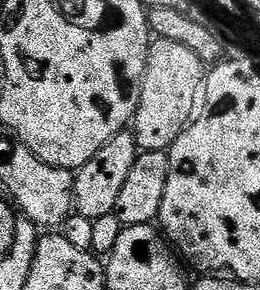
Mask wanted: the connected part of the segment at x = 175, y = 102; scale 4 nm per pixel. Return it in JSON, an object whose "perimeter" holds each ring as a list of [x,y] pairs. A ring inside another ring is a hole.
{"perimeter":[[[155,38],[147,47],[145,76],[139,93],[137,112],[133,119],[135,143],[140,151],[170,151],[171,146],[185,132],[183,121],[191,113],[195,86],[199,86],[205,77],[205,63],[190,50],[174,40]]]}

